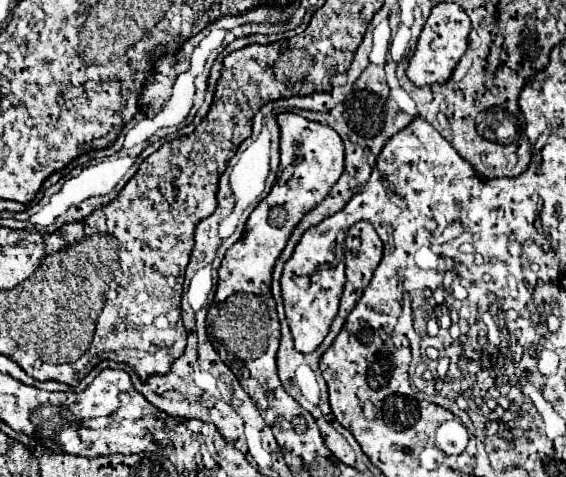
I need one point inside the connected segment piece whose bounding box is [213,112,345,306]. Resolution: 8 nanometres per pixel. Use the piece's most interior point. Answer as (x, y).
(316, 151)

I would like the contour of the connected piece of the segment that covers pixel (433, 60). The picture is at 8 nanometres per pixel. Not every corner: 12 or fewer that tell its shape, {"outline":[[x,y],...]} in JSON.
{"outline":[[441,2],[421,32],[407,76],[443,84],[467,50],[471,20]]}

